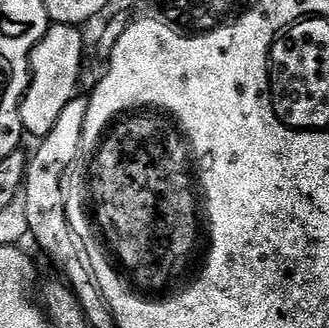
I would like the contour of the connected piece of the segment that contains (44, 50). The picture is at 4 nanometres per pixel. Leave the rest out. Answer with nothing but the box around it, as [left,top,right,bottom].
[22,23,82,138]

